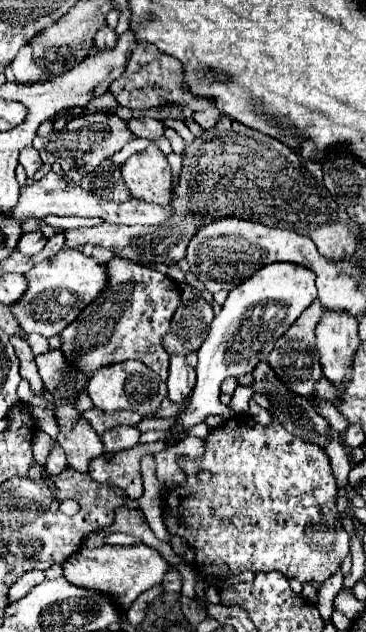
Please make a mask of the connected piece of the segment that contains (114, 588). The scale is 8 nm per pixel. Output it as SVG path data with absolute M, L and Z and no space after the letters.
M107 544L101 548L93 548L93 550L83 546L77 554L73 554L63 564L63 576L71 584L107 592L107 594L115 596L117 604L123 610L127 610L139 594L161 584L165 574L167 574L167 560L163 560L163 556L157 550L153 550L145 544L137 544L137 546L135 544L133 546L109 546Z

